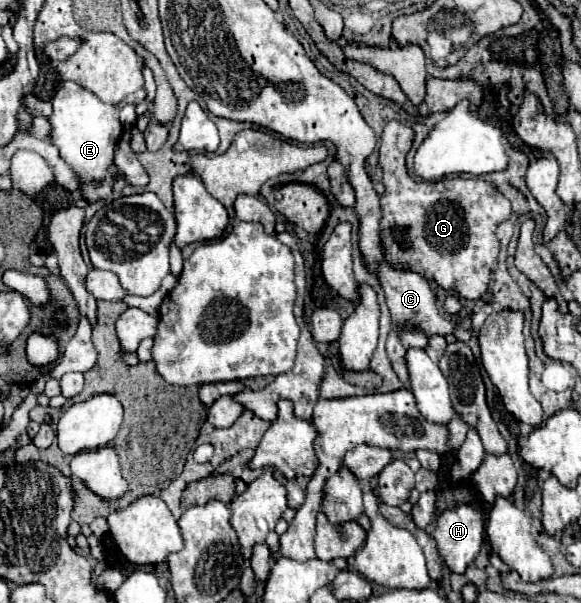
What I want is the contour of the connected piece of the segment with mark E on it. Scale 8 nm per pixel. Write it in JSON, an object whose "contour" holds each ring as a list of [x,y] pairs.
{"contour":[[[66,81],[53,95],[53,113],[49,115],[51,123],[51,141],[59,149],[59,155],[67,161],[67,165],[79,175],[79,183],[82,183],[81,193],[89,203],[105,200],[112,195],[113,179],[109,165],[113,163],[113,151],[119,143],[119,137],[123,133],[123,125],[119,121],[119,109],[125,103],[139,103],[145,99],[145,89],[129,95],[119,105],[107,105],[99,101],[91,91],[83,89],[81,85]]]}

